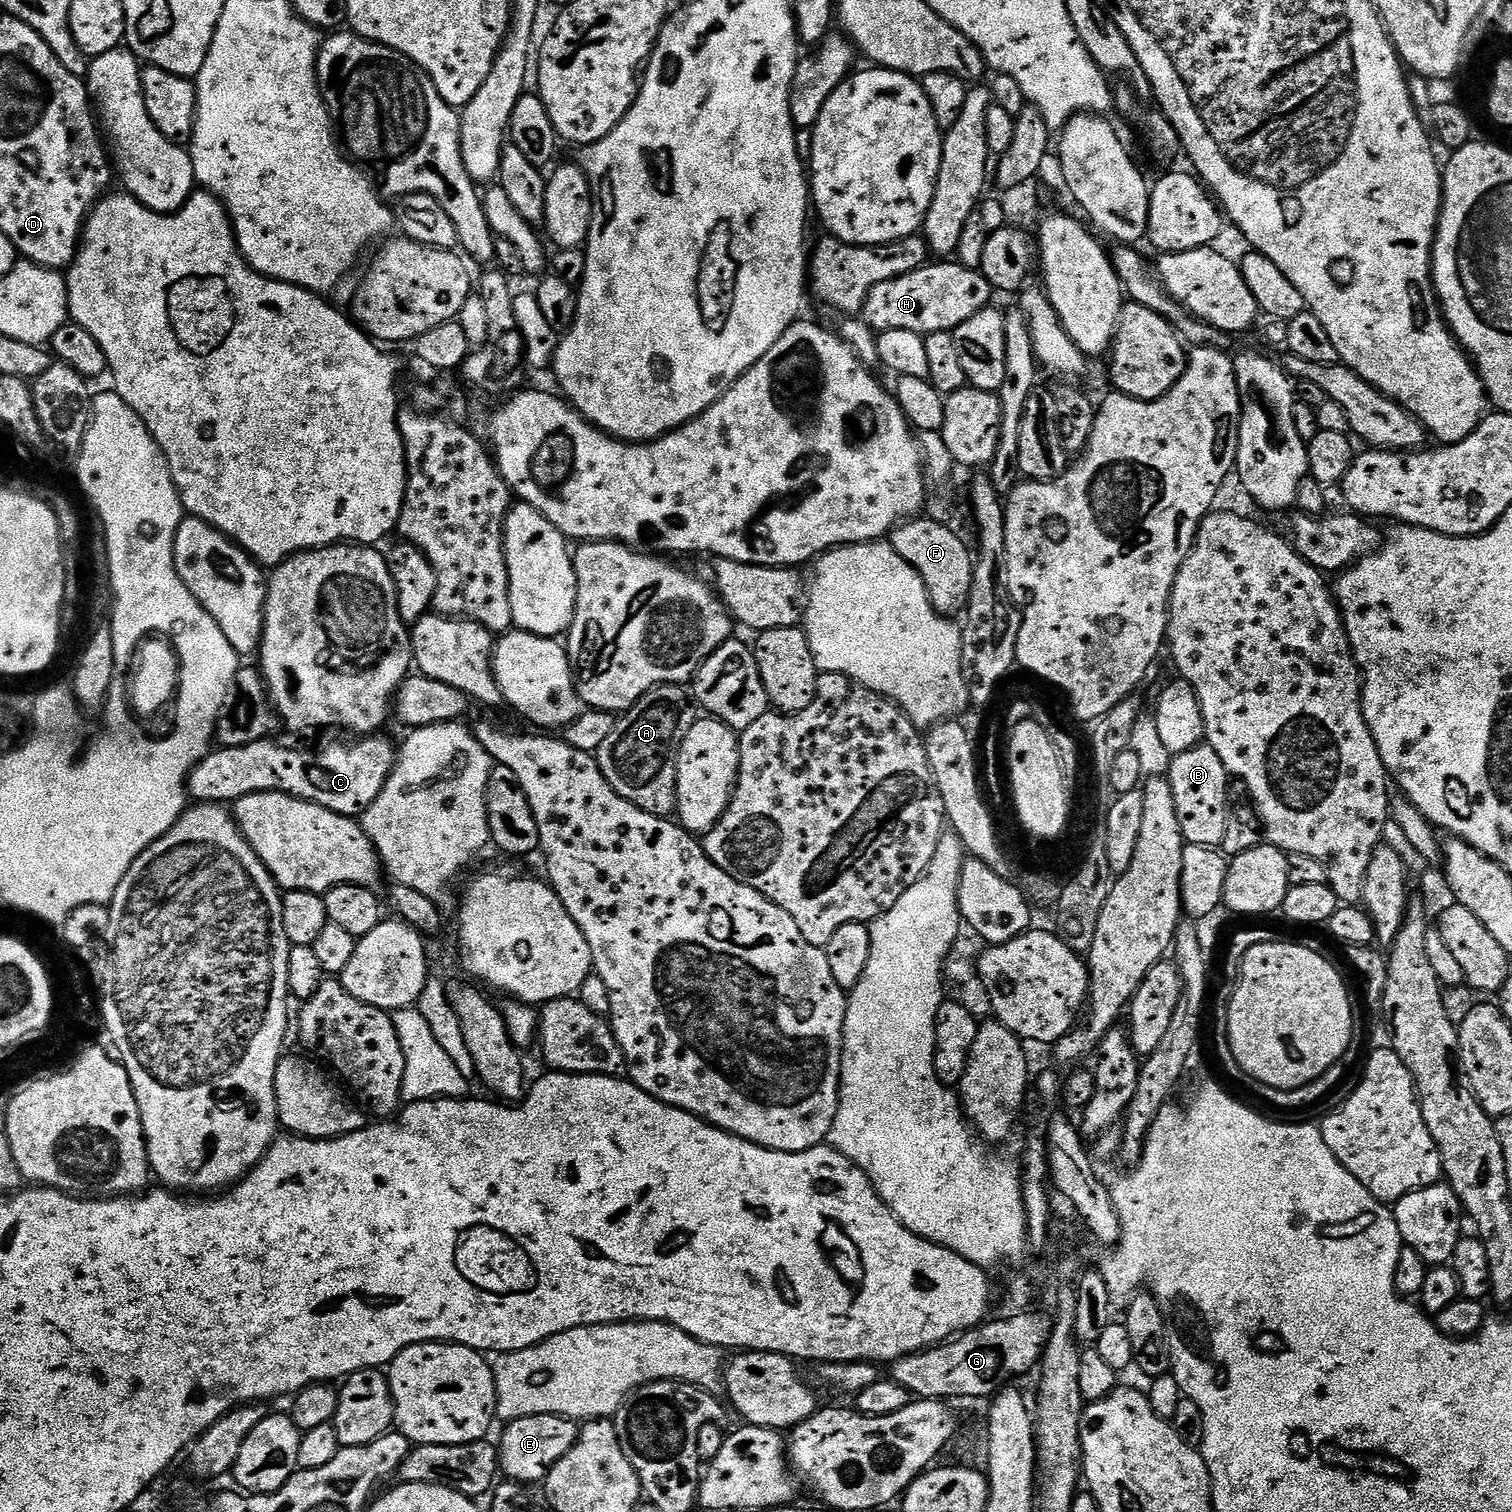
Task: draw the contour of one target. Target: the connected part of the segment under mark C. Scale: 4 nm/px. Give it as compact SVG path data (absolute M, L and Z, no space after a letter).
M368 734L363 738L352 738L349 744L328 744L317 756L311 756L308 752L299 752L296 748L283 748L276 738L265 738L258 742L250 742L250 746L217 747L209 751L188 775L186 787L191 799L202 804L228 802L224 800L235 802L255 792L281 791L290 796L297 796L299 800L320 804L343 816L360 818L378 798L378 794L382 794L382 786L386 786L390 778L392 768L396 765L397 755L397 745L395 743L392 745L384 734Z

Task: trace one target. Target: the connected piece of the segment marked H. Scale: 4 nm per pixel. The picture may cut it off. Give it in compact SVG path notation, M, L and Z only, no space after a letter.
M929 262L910 274L878 282L866 298L862 319L877 334L886 330L914 330L925 337L932 332L951 332L978 310L989 307L991 296L992 283L979 270L955 262Z

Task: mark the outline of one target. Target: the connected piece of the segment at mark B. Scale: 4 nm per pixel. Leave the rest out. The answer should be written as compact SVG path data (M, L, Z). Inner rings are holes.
M1207 746L1191 748L1182 754L1171 757L1166 778L1174 790L1174 810L1178 810L1178 826L1182 826L1185 841L1207 848L1220 848L1222 838L1226 838L1226 822L1230 805L1228 805L1228 780L1230 773L1224 768L1222 758L1214 754L1214 750Z

